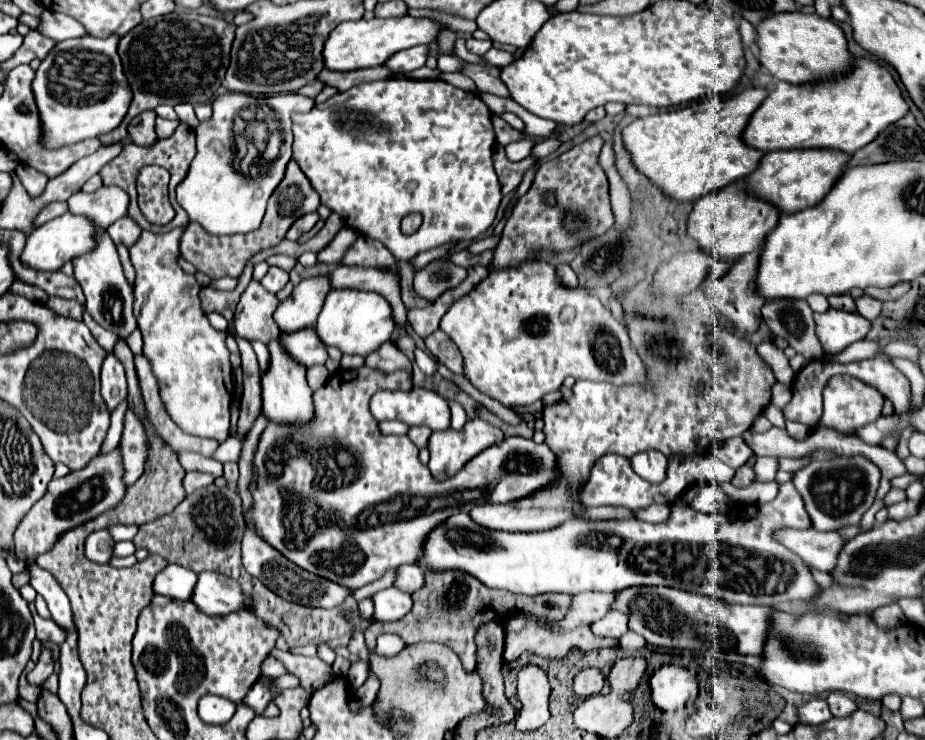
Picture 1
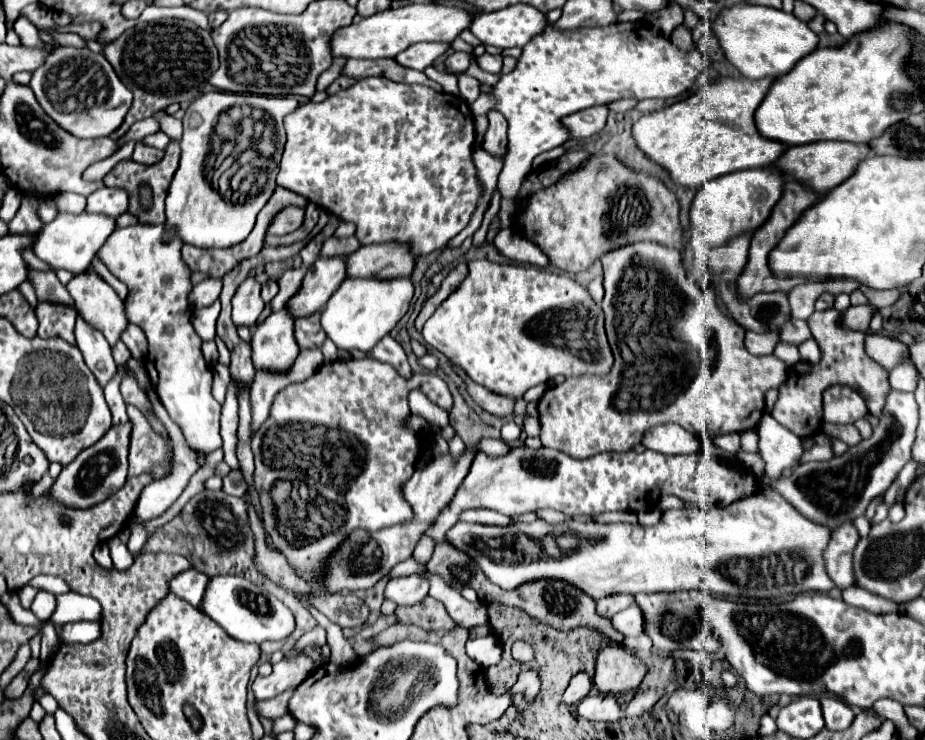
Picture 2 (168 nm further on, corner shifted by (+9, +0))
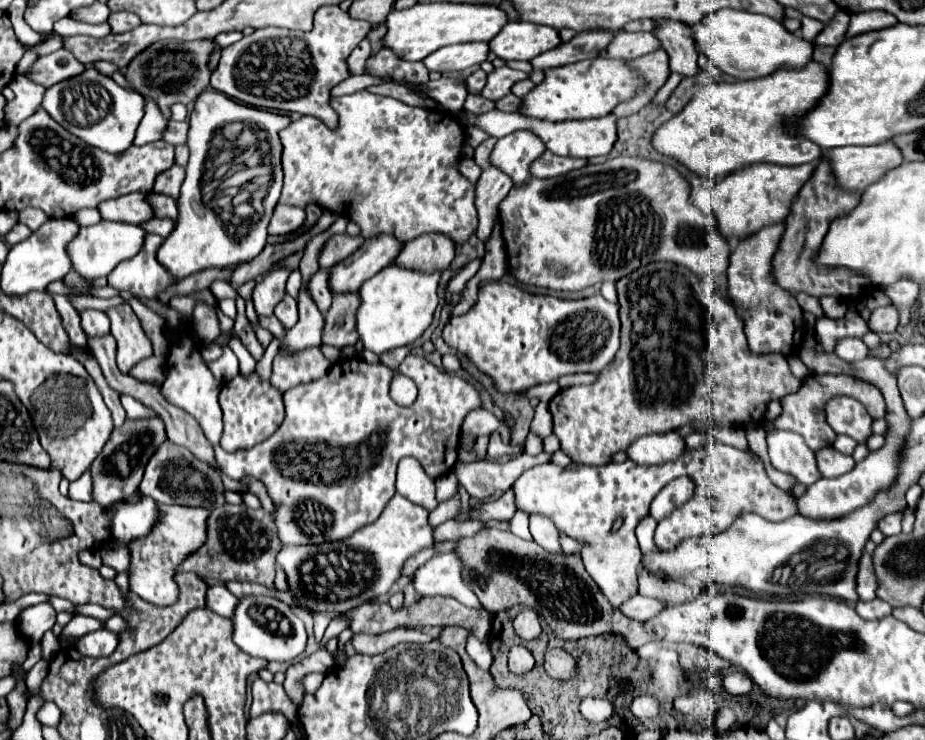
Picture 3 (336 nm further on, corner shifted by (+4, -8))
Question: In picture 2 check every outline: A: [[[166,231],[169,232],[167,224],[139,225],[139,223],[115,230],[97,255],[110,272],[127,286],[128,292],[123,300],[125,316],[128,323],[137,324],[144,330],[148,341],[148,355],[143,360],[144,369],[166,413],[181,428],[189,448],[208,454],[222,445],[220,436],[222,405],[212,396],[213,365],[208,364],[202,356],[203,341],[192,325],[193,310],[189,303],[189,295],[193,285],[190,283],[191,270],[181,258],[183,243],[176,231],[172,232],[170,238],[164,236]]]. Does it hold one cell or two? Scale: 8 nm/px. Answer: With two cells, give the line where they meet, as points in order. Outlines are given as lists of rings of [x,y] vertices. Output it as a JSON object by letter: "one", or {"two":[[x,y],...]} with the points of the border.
{"A":"one"}

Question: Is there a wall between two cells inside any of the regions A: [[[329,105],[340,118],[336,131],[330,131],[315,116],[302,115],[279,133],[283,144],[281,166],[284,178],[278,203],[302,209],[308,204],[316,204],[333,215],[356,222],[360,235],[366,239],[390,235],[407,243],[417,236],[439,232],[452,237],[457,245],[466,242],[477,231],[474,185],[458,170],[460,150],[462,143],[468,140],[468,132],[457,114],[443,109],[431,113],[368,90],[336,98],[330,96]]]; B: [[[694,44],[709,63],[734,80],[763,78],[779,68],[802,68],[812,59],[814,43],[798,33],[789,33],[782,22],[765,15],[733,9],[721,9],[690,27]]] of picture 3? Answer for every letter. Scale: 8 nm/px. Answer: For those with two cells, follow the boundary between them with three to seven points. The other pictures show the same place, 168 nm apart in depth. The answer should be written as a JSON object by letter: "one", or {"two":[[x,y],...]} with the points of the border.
{"A":"one","B":"one"}

